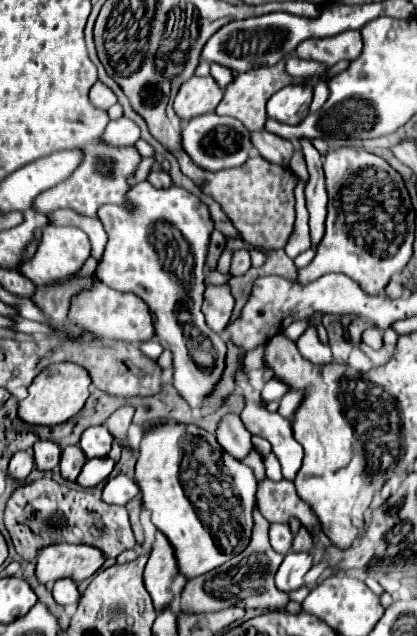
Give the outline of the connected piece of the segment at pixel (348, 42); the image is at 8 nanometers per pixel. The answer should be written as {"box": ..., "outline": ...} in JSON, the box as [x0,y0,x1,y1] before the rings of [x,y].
{"box":[295,30,363,66],"outline":[[[350,30],[325,38],[325,40],[305,40],[297,46],[295,54],[301,60],[313,60],[325,66],[335,66],[341,60],[355,60],[363,50],[363,38],[359,30]]]}

